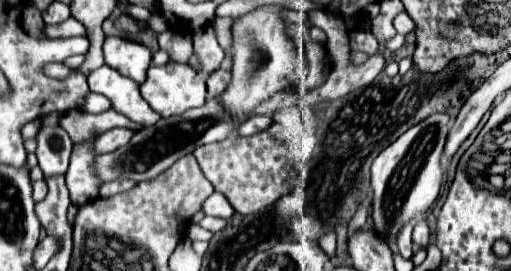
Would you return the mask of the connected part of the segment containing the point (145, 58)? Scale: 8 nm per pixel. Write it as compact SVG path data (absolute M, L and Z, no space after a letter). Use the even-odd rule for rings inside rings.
M106 35L102 49L108 67L120 71L126 77L132 77L138 83L144 83L146 71L152 61L152 53L146 45L116 35Z

